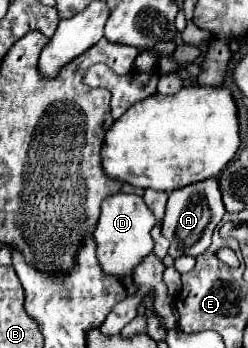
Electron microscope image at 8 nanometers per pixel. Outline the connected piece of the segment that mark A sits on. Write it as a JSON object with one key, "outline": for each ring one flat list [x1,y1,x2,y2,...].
{"outline":[[206,179,192,185,186,185,184,189,176,189,176,193,170,193,166,215,162,221,162,233,170,239,170,255,182,257,182,255,194,255,198,257,210,247,210,239,218,223,222,221,226,209,222,203,222,195,218,189,218,179]]}

